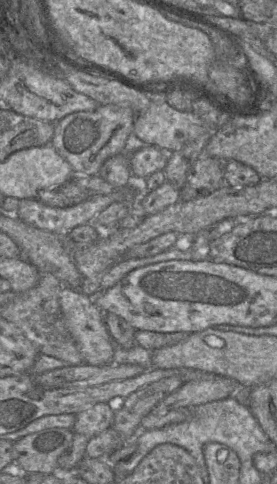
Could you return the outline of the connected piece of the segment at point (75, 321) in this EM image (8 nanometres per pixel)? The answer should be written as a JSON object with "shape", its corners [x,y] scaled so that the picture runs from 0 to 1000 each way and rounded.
{"shape":[[[227,593],[213,616],[227,659],[282,715],[300,748],[350,756],[401,750],[415,709],[379,669],[379,649],[343,630],[336,616],[253,593]]]}

